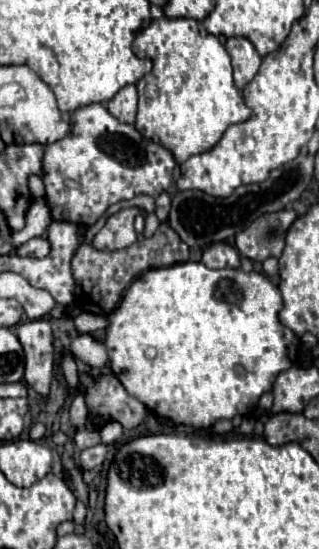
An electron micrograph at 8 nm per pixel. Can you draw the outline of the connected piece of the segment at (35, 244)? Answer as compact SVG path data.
M33 238L29 242L25 242L23 246L17 248L19 256L35 256L35 258L45 258L49 254L51 246L47 238Z

